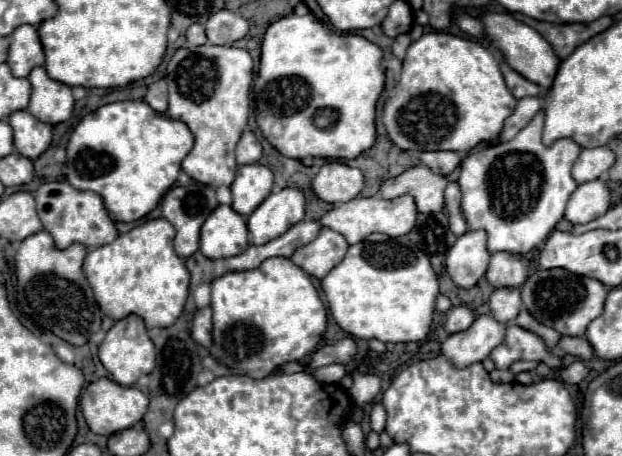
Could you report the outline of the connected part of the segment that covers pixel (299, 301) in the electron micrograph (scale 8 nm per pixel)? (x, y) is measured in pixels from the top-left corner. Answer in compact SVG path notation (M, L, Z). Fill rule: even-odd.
M267 258L259 268L227 272L211 282L213 358L243 376L261 380L283 364L301 362L317 350L327 310L311 278L289 258Z

